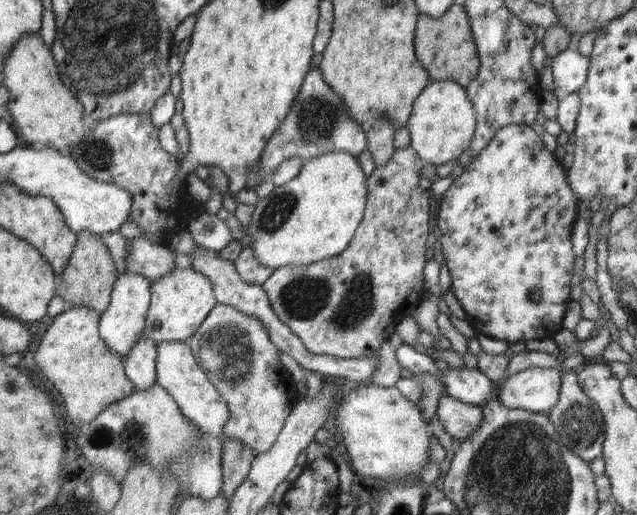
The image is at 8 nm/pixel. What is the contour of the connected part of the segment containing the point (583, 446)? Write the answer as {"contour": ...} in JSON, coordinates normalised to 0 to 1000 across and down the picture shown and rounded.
{"contour":[[[890,717],[881,732],[878,777],[859,802],[871,827],[881,858],[900,882],[920,895],[945,885],[945,862],[950,854],[948,817],[939,788],[917,761],[907,744],[906,717]]]}

